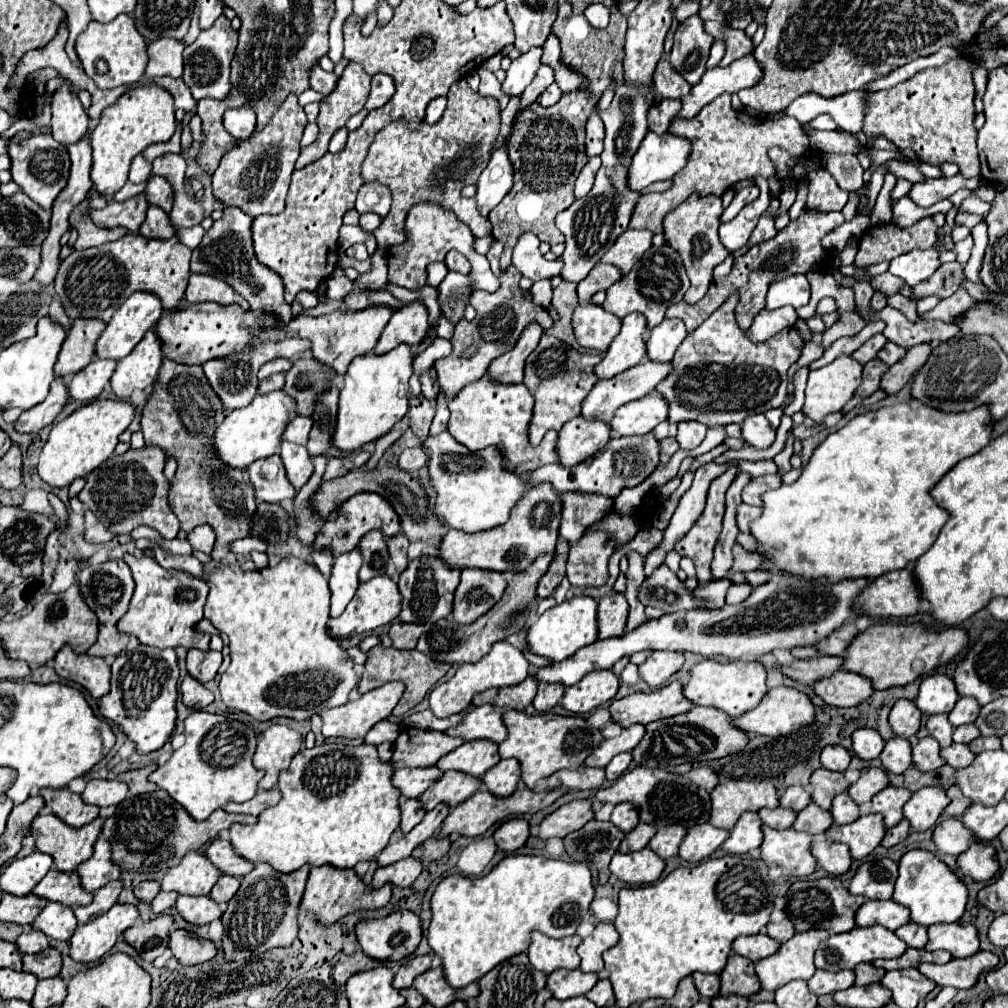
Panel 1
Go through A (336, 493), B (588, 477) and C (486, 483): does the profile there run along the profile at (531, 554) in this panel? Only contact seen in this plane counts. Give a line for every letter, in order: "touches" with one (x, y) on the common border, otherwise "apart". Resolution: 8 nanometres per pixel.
A: touches (441, 539)
B: touches (548, 483)
C: touches (497, 524)

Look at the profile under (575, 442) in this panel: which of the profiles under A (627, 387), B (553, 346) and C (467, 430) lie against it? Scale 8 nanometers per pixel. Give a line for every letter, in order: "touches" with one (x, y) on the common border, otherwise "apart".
A: touches (594, 419)
B: touches (568, 421)
C: touches (555, 447)

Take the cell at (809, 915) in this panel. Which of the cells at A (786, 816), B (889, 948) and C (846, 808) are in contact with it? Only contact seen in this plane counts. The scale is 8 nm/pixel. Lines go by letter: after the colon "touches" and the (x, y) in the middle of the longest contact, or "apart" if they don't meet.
A: apart
B: touches (842, 932)
C: apart

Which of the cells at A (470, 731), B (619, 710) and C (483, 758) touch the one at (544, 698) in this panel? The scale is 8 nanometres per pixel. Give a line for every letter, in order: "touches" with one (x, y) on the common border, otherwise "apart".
A: apart
B: apart
C: apart

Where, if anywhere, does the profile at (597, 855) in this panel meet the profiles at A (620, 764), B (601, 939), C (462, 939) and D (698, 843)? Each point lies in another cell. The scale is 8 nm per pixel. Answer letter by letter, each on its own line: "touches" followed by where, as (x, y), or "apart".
A: apart
B: apart
C: touches (575, 861)
D: apart

